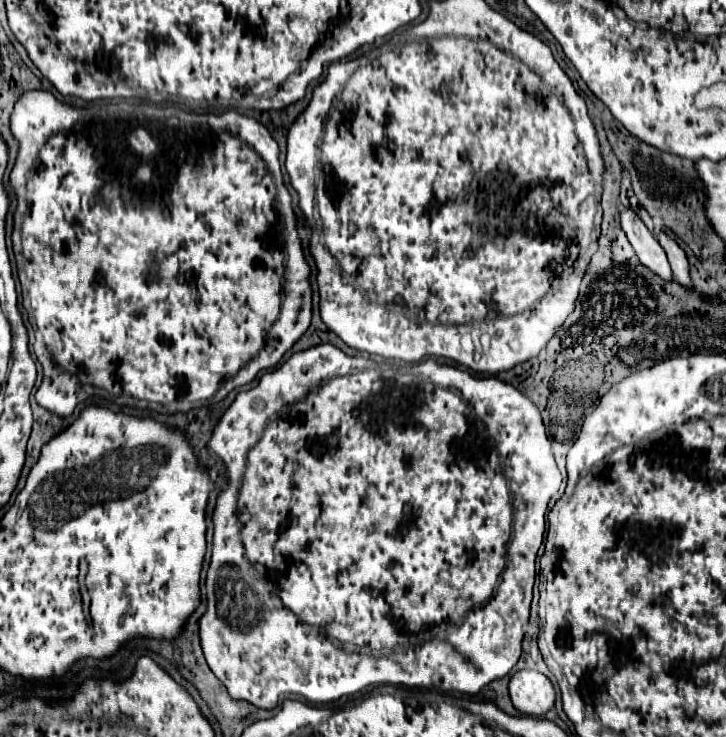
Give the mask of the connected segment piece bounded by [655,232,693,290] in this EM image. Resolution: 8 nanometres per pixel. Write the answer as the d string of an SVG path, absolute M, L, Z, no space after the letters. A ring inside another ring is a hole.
M655 232L655 238L659 240L659 244L665 248L667 252L667 258L669 258L669 264L673 268L673 274L675 274L675 280L685 286L685 288L691 288L693 290L693 280L689 276L689 262L687 262L687 256L685 252L677 246L675 240L671 240L665 232Z

